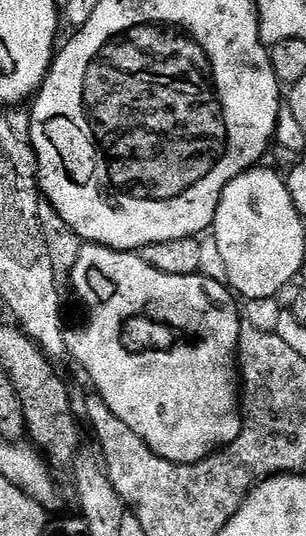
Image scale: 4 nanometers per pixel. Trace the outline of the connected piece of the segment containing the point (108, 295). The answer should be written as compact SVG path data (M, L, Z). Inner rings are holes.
M85 243L76 256L72 279L71 291L76 291L78 299L84 303L88 311L88 325L84 329L76 328L67 333L66 348L78 363L84 367L86 375L92 379L95 395L102 397L105 406L111 410L113 416L120 419L123 427L129 428L146 446L157 452L162 458L166 458L175 464L196 464L200 460L212 455L213 452L227 448L238 438L244 421L240 406L240 392L238 391L238 349L240 346L240 334L242 331L242 312L236 309L232 300L215 300L212 292L222 288L221 281L211 280L208 276L179 276L178 274L162 274L162 270L154 270L138 254L131 252L117 252L114 248L105 248L103 244Z

